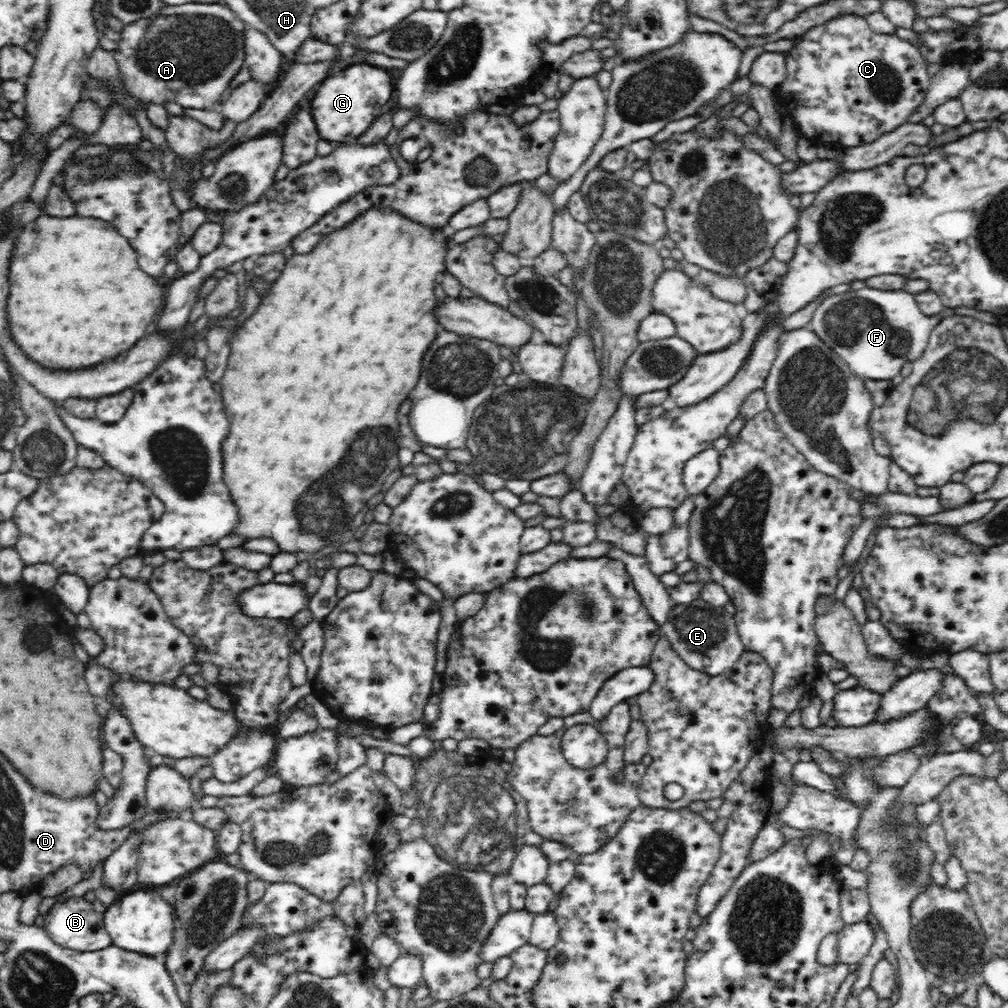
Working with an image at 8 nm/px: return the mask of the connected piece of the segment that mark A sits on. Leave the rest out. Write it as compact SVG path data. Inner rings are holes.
M191 1L180 6L164 6L150 18L124 25L119 32L118 46L111 53L118 62L127 96L134 97L144 111L147 103L164 106L169 101L194 110L219 109L230 91L230 83L243 67L245 52L241 30L244 26L245 22L226 4L192 4Z

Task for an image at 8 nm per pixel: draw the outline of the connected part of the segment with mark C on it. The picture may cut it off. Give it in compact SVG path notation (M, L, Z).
M842 15L825 21L824 24L813 25L812 28L806 29L801 33L799 41L793 44L793 48L786 52L786 69L787 78L783 84L780 84L778 89L782 91L784 98L786 98L786 106L789 106L788 113L794 121L798 132L803 134L808 140L816 140L818 145L837 146L841 149L860 147L875 142L880 136L893 132L897 127L908 123L910 116L915 115L919 108L923 106L924 100L927 99L928 88L931 84L931 78L928 76L928 64L924 61L924 57L917 51L917 48L910 43L910 41L903 40L892 33L878 34L874 32L869 24L865 22L865 18L856 15Z

